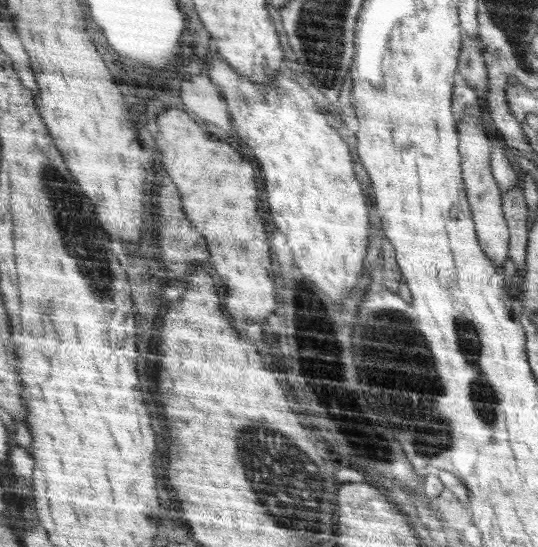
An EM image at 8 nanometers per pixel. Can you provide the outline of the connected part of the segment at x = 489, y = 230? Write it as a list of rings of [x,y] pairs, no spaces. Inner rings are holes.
[[[466,118],[458,120],[458,136],[460,136],[460,156],[462,156],[462,174],[464,183],[467,184],[468,203],[471,204],[472,215],[475,216],[476,232],[479,233],[480,244],[483,252],[487,254],[489,260],[501,267],[508,260],[508,224],[506,213],[503,211],[503,195],[499,190],[499,185],[495,180],[495,174],[491,168],[492,148],[490,140],[484,134],[484,126],[476,118]]]

